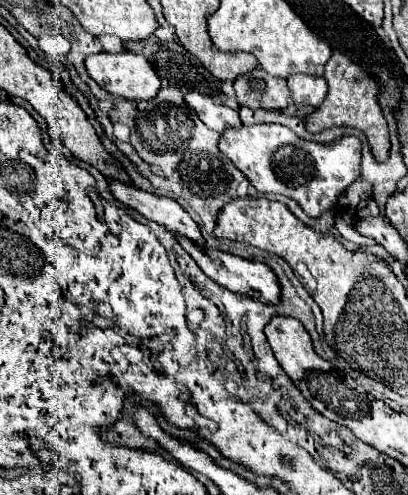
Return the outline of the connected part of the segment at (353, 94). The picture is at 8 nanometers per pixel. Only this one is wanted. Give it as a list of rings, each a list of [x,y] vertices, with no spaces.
[[[335,52],[331,56],[331,60],[327,62],[323,78],[329,84],[329,92],[327,92],[323,104],[307,118],[307,130],[311,134],[315,134],[315,132],[321,132],[321,130],[331,128],[331,126],[359,128],[359,130],[363,130],[367,134],[377,162],[387,160],[387,156],[391,154],[391,142],[389,142],[387,120],[385,120],[385,116],[381,112],[381,106],[379,106],[381,86],[369,74],[365,74],[361,70],[361,66],[357,66],[355,62],[351,62],[349,58],[345,58],[339,52]]]

